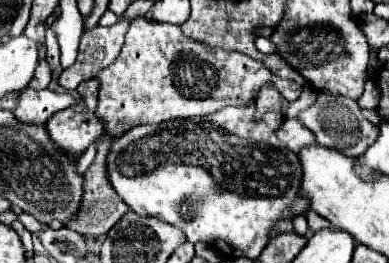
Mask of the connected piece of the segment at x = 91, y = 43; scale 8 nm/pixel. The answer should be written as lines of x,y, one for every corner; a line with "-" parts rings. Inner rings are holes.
121,21
111,27
95,27
85,29
81,35
79,55
73,67
63,69
59,77
59,85
63,89
77,89
79,83
93,79
101,69
111,65
121,51
123,35
129,27
129,21

